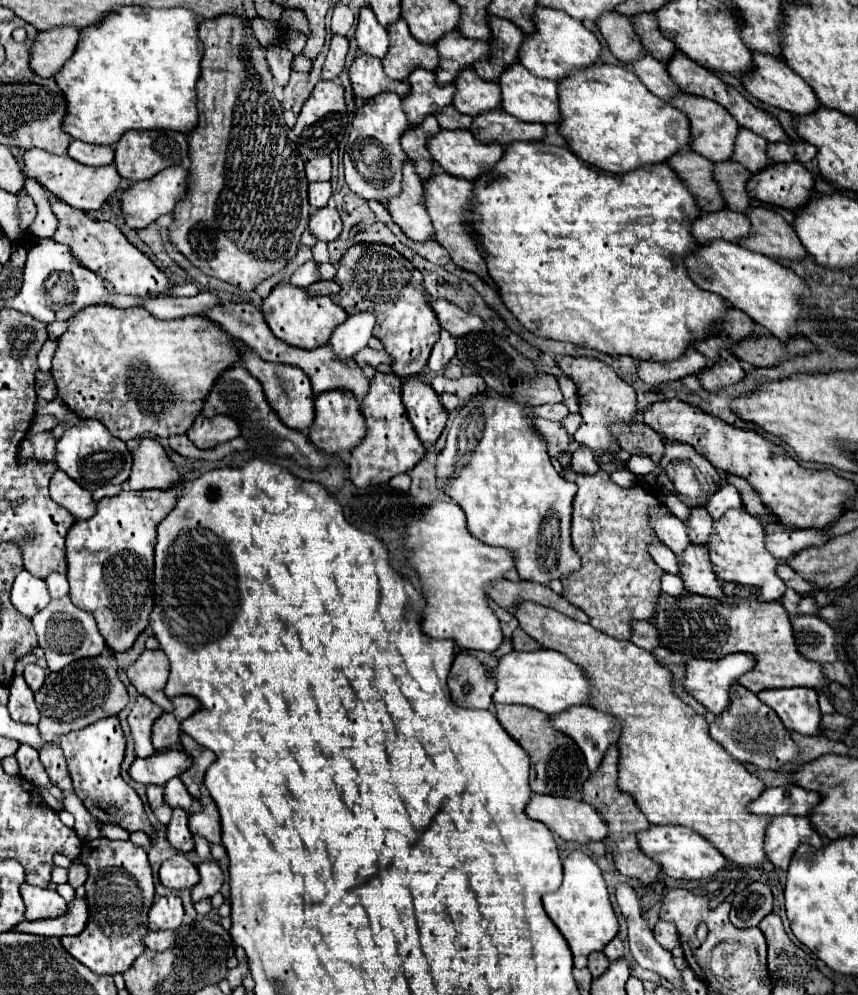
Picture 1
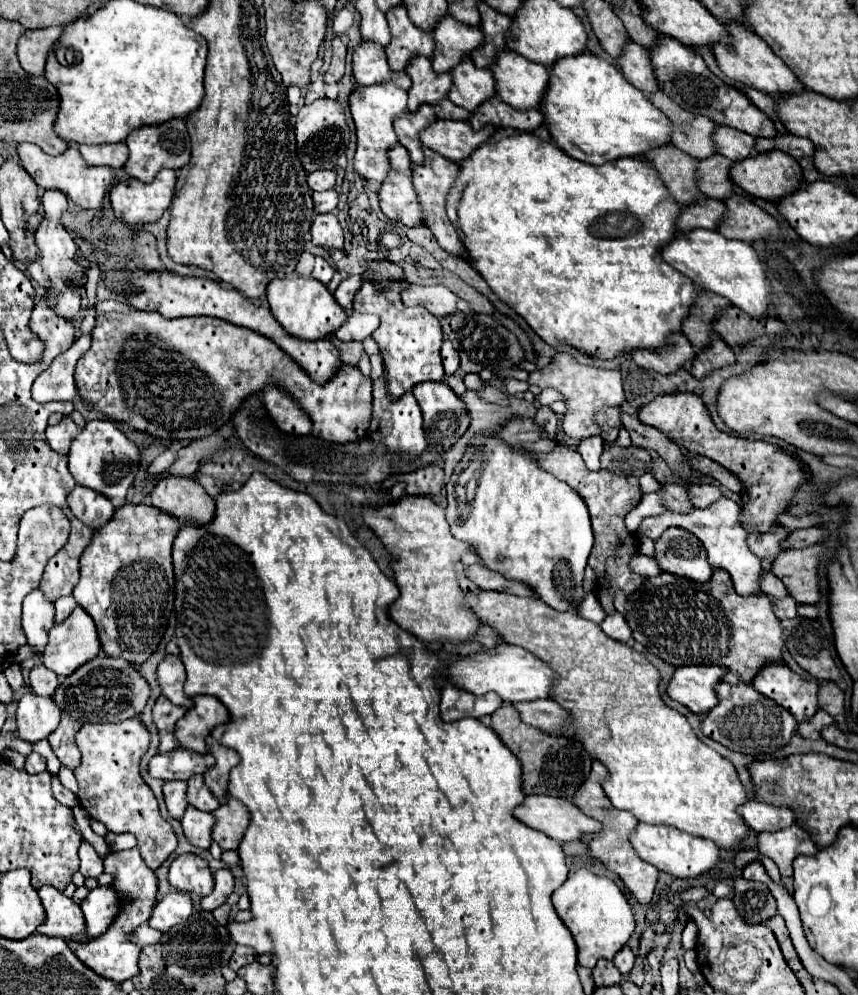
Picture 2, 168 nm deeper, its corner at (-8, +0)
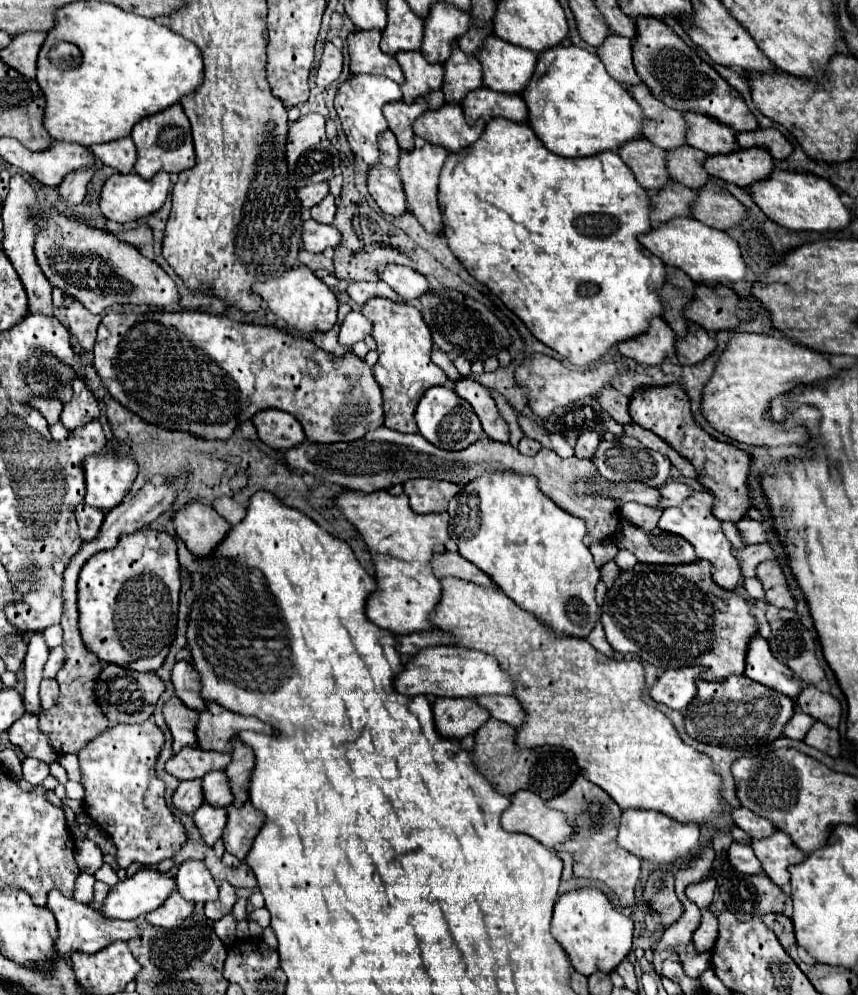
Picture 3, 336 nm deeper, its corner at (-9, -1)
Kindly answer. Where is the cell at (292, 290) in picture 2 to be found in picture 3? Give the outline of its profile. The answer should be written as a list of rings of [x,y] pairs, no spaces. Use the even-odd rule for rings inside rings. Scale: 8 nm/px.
[[[294,268],[282,274],[280,278],[272,278],[266,282],[256,282],[252,286],[256,294],[262,296],[262,300],[268,304],[268,310],[284,320],[290,328],[296,328],[300,332],[326,332],[336,324],[336,310],[338,300],[334,292],[318,278],[310,268]]]

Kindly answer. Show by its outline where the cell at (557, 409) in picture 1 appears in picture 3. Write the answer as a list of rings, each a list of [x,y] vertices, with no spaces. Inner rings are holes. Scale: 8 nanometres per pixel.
[[[522,438],[520,440],[520,444],[518,444],[518,450],[522,452],[522,454],[526,454],[526,456],[534,456],[538,450],[540,450],[542,446],[540,446],[540,442],[536,442],[536,440],[530,440],[530,438]]]

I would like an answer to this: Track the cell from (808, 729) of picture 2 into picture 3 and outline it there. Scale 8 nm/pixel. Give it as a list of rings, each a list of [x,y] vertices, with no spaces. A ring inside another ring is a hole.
[[[796,712],[792,716],[792,720],[784,726],[784,736],[786,738],[794,738],[794,740],[804,740],[806,732],[814,726],[814,718],[810,714],[804,714],[804,712]]]

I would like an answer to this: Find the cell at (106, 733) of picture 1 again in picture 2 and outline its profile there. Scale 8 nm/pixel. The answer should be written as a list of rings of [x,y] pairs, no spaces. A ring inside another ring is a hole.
[[[139,717],[121,723],[85,723],[77,733],[77,745],[83,753],[83,759],[81,765],[75,769],[75,777],[79,781],[79,803],[89,813],[89,817],[101,821],[111,833],[133,833],[137,837],[137,847],[141,851],[143,861],[155,871],[177,849],[177,835],[173,827],[161,817],[157,799],[139,773],[139,763],[149,749],[149,741],[151,735]]]

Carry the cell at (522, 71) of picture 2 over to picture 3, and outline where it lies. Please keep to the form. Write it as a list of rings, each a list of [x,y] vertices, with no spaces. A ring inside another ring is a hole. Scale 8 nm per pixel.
[[[490,36],[478,52],[484,68],[484,86],[502,94],[522,94],[534,74],[538,56]]]

